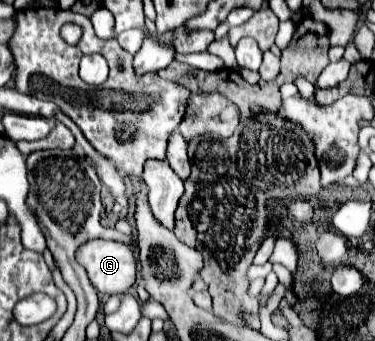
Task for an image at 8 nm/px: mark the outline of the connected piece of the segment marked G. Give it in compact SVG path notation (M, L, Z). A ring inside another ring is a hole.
M87 241L77 249L77 263L85 267L93 287L105 295L125 293L137 279L135 253L119 241Z

